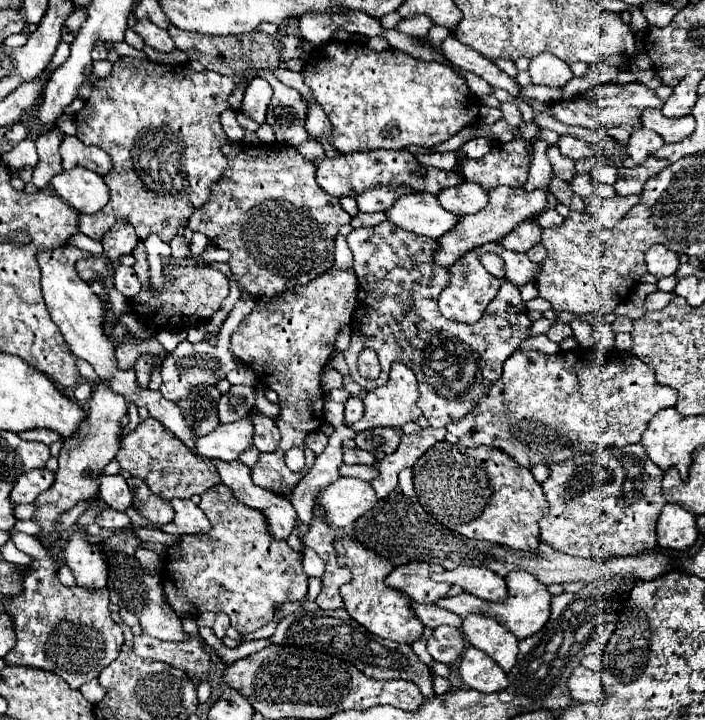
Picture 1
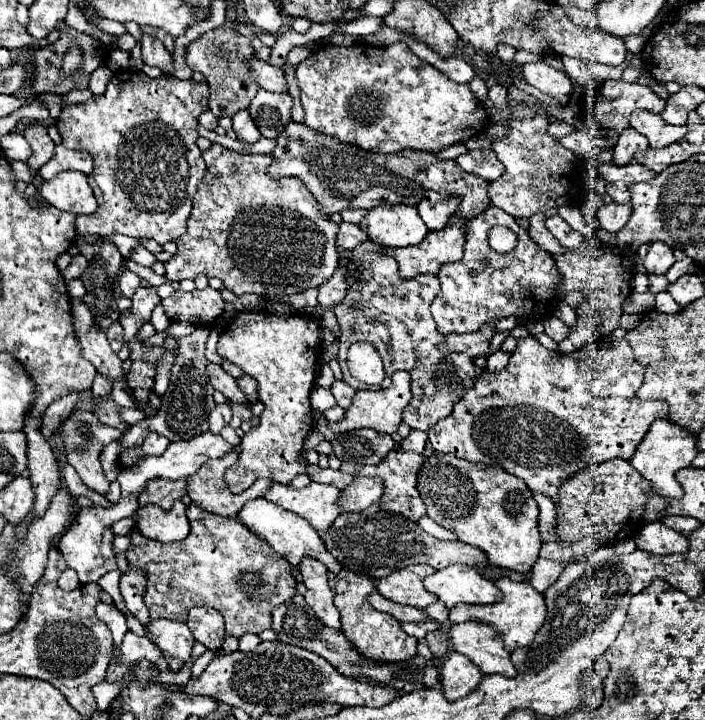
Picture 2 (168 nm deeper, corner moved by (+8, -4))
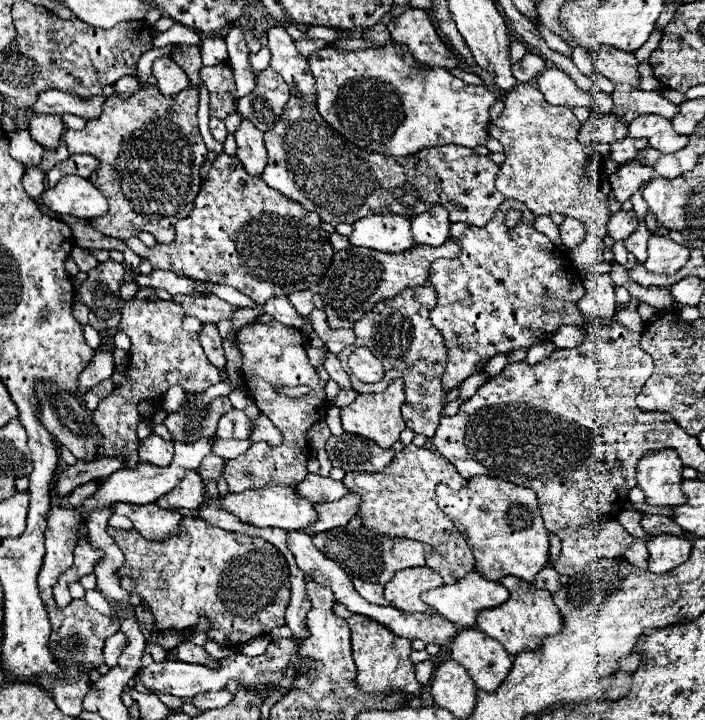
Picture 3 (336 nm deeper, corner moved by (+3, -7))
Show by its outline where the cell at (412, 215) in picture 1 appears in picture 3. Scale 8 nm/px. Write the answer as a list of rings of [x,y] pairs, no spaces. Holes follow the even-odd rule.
[[[399,214],[367,216],[367,218],[353,224],[353,234],[349,236],[349,242],[353,246],[373,248],[373,250],[379,250],[379,252],[405,252],[405,250],[415,246],[413,232],[411,232],[411,218],[399,216]]]

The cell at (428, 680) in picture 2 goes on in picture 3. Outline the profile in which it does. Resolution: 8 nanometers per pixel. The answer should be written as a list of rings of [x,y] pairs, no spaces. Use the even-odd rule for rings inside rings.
[[[427,660],[427,662],[419,662],[417,666],[415,666],[415,672],[417,672],[417,680],[419,680],[419,684],[429,684],[431,682],[431,674],[433,674],[433,662],[431,660]]]

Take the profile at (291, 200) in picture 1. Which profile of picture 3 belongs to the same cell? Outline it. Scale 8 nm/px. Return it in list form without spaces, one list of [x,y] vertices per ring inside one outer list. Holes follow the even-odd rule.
[[[221,152],[213,160],[201,184],[203,186],[195,200],[195,210],[191,210],[191,214],[179,220],[179,224],[175,226],[175,242],[157,242],[149,250],[139,238],[127,240],[127,246],[135,254],[151,260],[153,270],[169,270],[191,280],[229,284],[253,298],[257,304],[265,304],[273,296],[289,296],[297,290],[315,290],[321,284],[327,268],[331,266],[335,250],[329,242],[329,234],[321,228],[321,218],[317,216],[317,212],[309,212],[299,202],[289,200],[281,192],[269,188],[261,176],[251,176],[243,168],[241,160],[237,160],[237,156],[229,156],[225,152]]]

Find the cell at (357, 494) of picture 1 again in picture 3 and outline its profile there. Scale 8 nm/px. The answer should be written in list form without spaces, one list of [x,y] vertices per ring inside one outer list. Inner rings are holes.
[[[267,484],[265,488],[259,490],[245,490],[239,494],[225,494],[223,496],[223,508],[231,514],[235,514],[239,520],[249,522],[253,526],[259,528],[283,528],[283,530],[303,530],[311,524],[317,522],[317,510],[315,506],[299,496],[299,492],[291,486],[283,486],[283,484]]]

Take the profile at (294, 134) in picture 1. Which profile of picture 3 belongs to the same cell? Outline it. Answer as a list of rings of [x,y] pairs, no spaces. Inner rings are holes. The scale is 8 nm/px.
[[[267,68],[259,72],[259,84],[255,92],[239,98],[237,110],[243,118],[251,120],[255,128],[267,132],[279,122],[287,100],[289,88],[285,80],[279,74],[275,74],[273,68]]]

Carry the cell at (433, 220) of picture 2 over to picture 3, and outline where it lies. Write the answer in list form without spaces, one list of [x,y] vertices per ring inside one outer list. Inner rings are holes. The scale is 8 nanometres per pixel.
[[[433,204],[427,212],[413,216],[411,220],[415,230],[415,244],[439,246],[449,238],[449,216],[447,210],[439,204]]]

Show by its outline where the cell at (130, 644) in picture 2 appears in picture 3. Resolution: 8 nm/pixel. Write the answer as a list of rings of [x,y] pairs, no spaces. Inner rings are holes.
[[[115,632],[113,636],[109,636],[107,638],[107,644],[105,644],[105,648],[103,648],[103,654],[105,654],[105,664],[109,666],[109,668],[115,668],[117,664],[119,664],[119,656],[121,656],[121,652],[125,650],[125,646],[127,646],[127,636],[123,634],[123,632]]]

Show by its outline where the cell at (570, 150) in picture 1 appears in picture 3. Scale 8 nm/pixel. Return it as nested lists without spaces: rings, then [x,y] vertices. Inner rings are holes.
[[[593,112],[579,132],[579,140],[587,144],[599,144],[599,142],[611,144],[623,140],[625,136],[627,136],[627,124],[617,120],[613,114],[603,116],[599,112]]]

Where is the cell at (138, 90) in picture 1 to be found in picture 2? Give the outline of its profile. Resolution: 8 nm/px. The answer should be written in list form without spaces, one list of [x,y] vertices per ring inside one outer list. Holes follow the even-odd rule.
[[[142,71],[114,73],[104,95],[92,97],[82,105],[64,107],[56,119],[62,145],[68,149],[86,149],[94,159],[94,171],[88,175],[88,183],[98,201],[98,209],[92,215],[76,217],[76,231],[80,235],[120,233],[136,239],[146,237],[160,245],[184,235],[196,187],[206,173],[202,151],[196,145],[198,115],[206,109],[208,83],[196,83],[192,79],[180,81],[164,75],[150,79]]]

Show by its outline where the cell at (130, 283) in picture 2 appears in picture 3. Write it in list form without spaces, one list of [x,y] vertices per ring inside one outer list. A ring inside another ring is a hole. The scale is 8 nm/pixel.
[[[153,270],[151,274],[139,274],[135,278],[137,286],[149,286],[149,288],[159,288],[169,292],[171,296],[175,294],[197,294],[195,292],[195,280],[187,280],[183,276],[177,276],[175,272],[161,272],[161,270]]]

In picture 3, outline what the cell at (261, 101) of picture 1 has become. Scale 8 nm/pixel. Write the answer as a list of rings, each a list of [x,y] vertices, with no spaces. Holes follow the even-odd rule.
[[[241,120],[241,126],[235,132],[237,142],[237,158],[243,162],[247,172],[261,174],[267,164],[267,152],[263,146],[263,134],[249,122]]]

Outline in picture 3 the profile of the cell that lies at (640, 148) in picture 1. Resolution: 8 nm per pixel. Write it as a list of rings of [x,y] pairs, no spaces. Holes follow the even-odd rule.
[[[627,136],[627,138],[623,138],[623,140],[611,144],[611,158],[613,158],[617,164],[627,164],[627,162],[635,160],[637,152],[643,150],[643,148],[647,148],[647,146],[649,146],[647,140]]]

